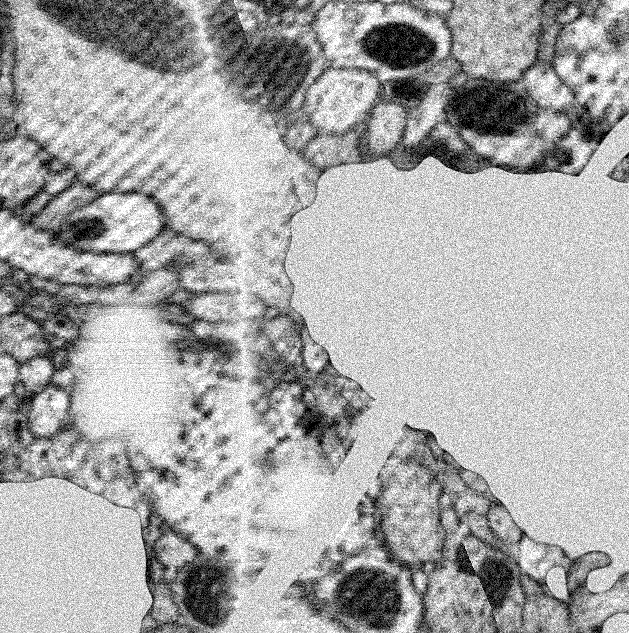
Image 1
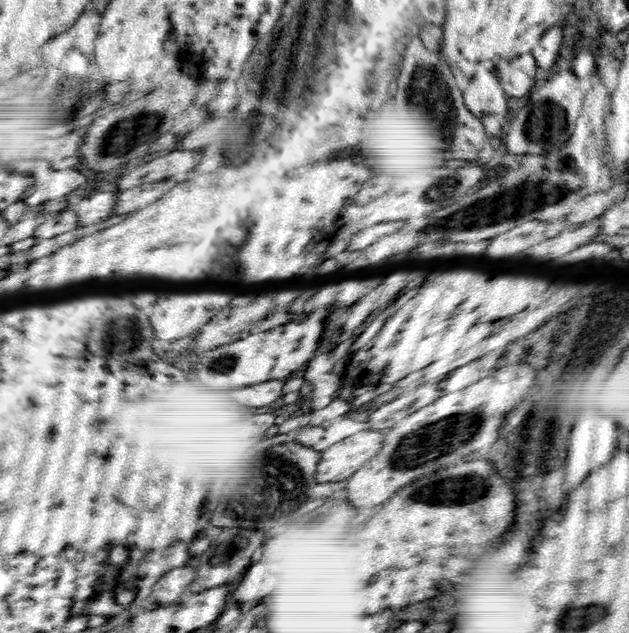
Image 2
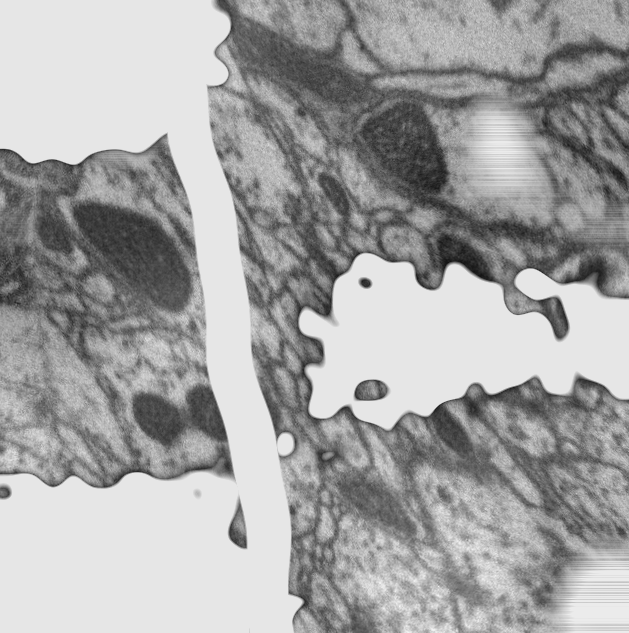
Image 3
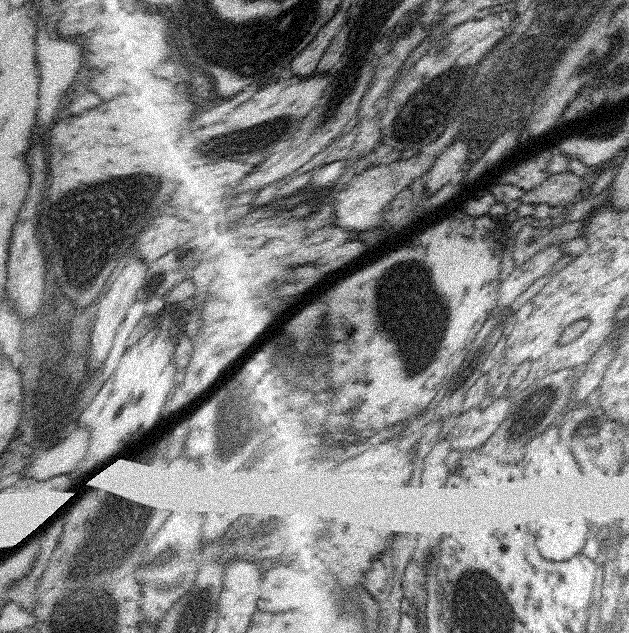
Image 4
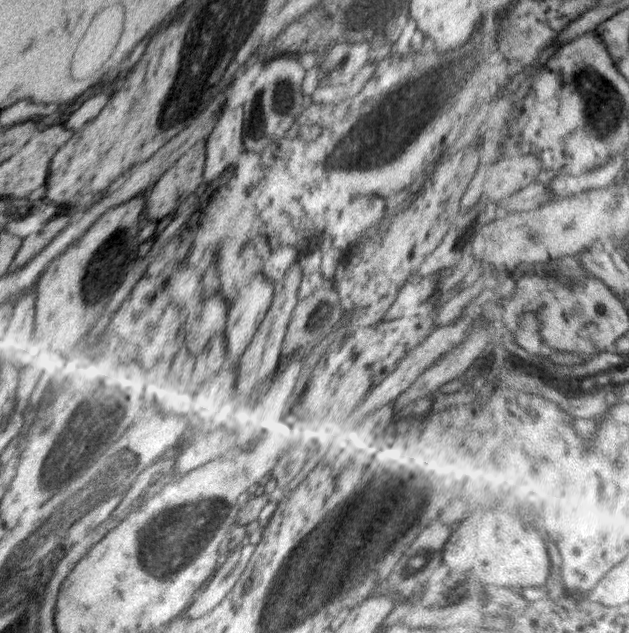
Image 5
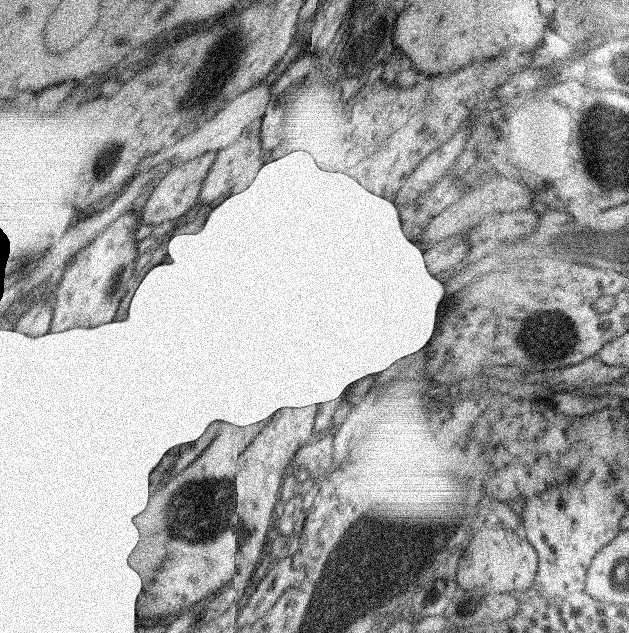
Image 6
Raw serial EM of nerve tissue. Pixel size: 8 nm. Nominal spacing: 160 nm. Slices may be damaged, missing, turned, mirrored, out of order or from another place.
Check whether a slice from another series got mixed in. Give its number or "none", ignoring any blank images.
1

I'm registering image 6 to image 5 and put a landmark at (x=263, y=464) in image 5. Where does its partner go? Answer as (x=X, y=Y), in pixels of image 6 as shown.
(x=279, y=475)

